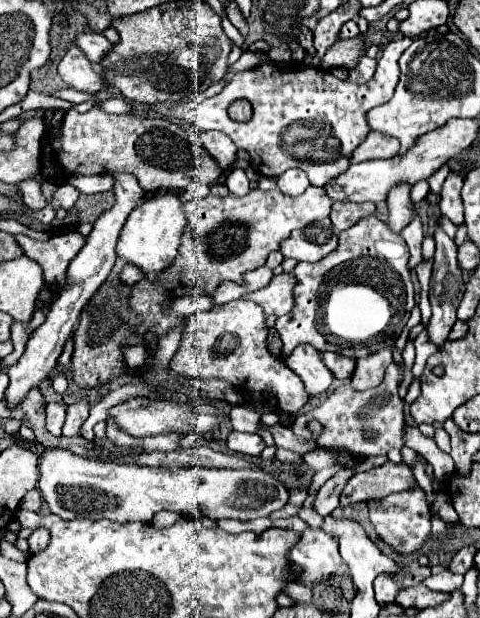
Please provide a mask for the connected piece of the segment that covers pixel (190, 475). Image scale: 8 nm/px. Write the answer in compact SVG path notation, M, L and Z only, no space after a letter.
M45 449L39 461L39 489L51 509L51 513L63 519L109 519L119 523L143 521L149 523L157 511L175 513L201 513L209 519L239 519L251 521L269 517L287 505L289 493L281 481L273 479L261 469L207 469L207 467L185 467L171 473L167 467L141 467L131 463L103 463L79 457L67 449Z

